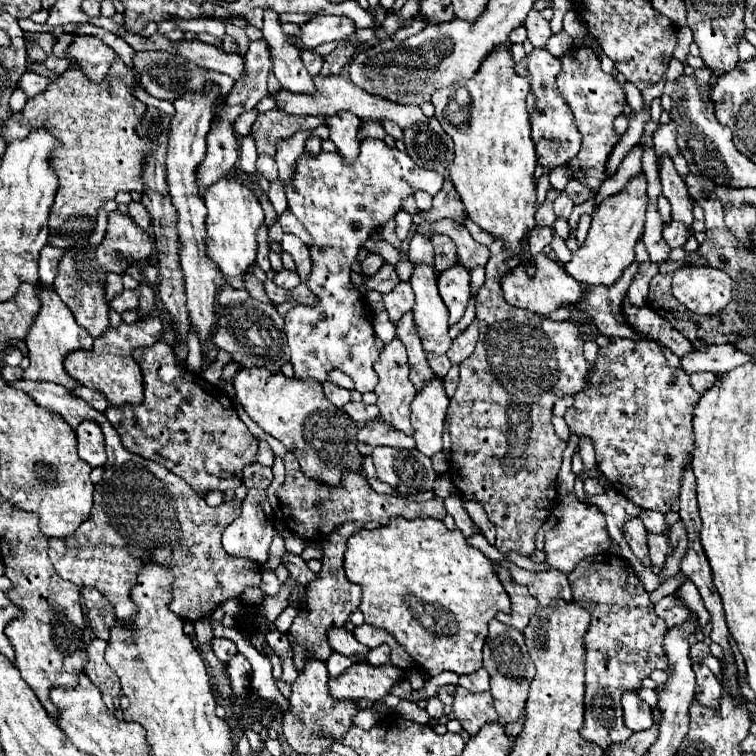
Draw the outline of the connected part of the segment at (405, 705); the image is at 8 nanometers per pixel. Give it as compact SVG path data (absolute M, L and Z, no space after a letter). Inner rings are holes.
M401 701L401 703L397 705L395 713L401 715L401 717L405 717L405 719L409 719L409 721L421 723L421 725L427 725L427 723L429 723L427 711L421 709L421 707L417 707L417 703L413 703L413 701Z

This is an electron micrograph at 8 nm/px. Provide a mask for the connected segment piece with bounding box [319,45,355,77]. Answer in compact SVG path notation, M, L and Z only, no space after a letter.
M339 45L333 53L329 53L323 61L323 69L319 71L319 77L329 77L329 75L337 75L339 69L351 59L355 51L355 45Z

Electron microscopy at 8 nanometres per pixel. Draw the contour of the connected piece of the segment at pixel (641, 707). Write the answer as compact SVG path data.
M625 691L625 695L621 697L621 705L623 705L625 725L631 731L643 731L653 725L651 707L637 695L637 691Z

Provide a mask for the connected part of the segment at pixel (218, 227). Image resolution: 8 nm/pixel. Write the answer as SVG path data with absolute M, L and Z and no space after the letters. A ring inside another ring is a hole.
M235 177L219 179L205 191L207 205L207 255L225 275L245 275L257 257L257 231L263 225L263 209L253 191Z

